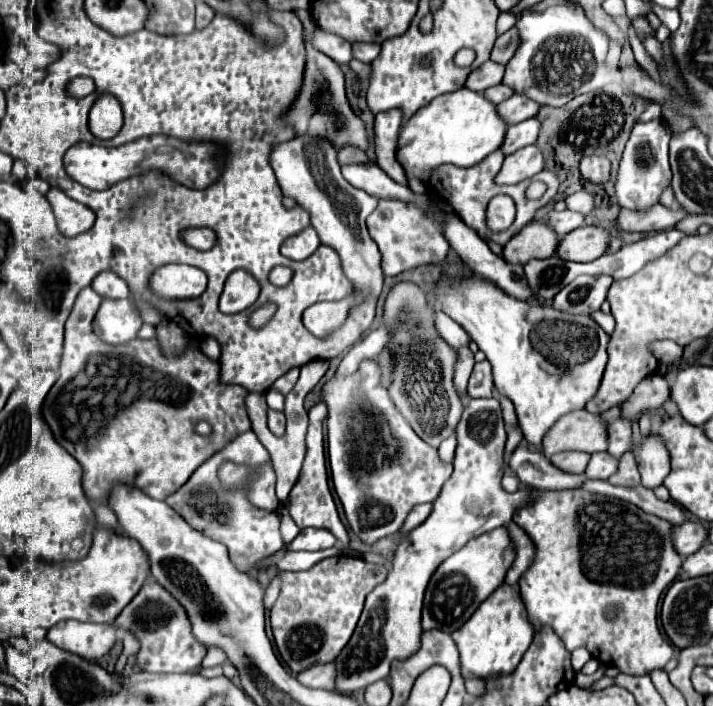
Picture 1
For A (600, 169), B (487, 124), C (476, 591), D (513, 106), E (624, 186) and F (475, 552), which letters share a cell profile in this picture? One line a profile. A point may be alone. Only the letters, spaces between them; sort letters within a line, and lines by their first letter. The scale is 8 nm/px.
A
B
C F
D
E

